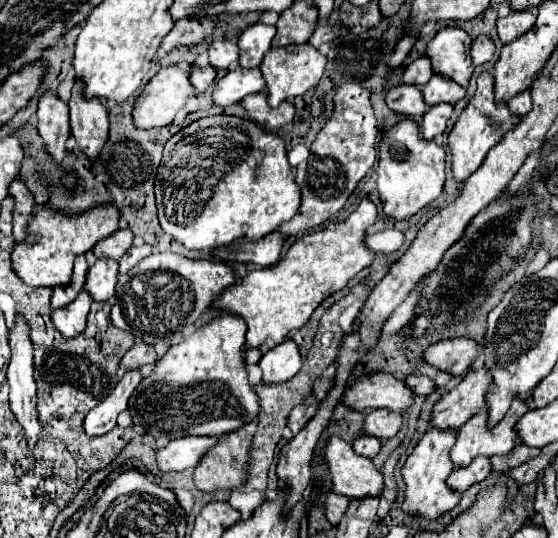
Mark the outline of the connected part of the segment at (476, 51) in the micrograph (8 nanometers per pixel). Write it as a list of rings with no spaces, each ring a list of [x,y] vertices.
[[[478,35],[472,43],[472,51],[470,51],[470,57],[472,57],[472,63],[474,65],[482,65],[486,61],[490,61],[494,55],[494,41],[490,35]]]

